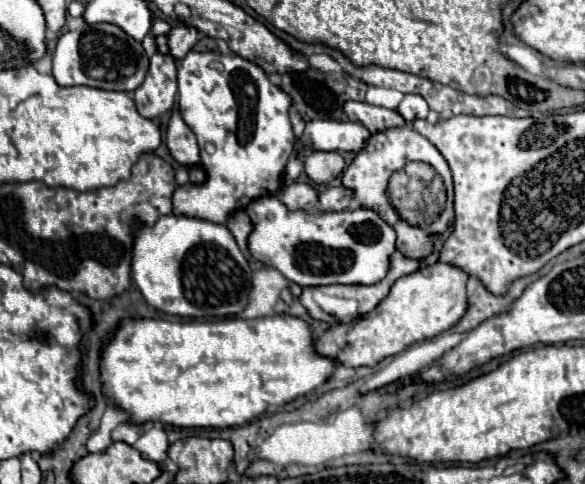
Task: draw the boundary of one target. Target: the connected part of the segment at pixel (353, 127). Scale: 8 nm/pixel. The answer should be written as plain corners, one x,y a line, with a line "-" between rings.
309,121
303,135
297,139
297,149
295,153
301,157
305,151
313,149
313,151
353,151
359,153
367,139
371,137
371,133
367,133
367,129
361,123
351,123
351,121

